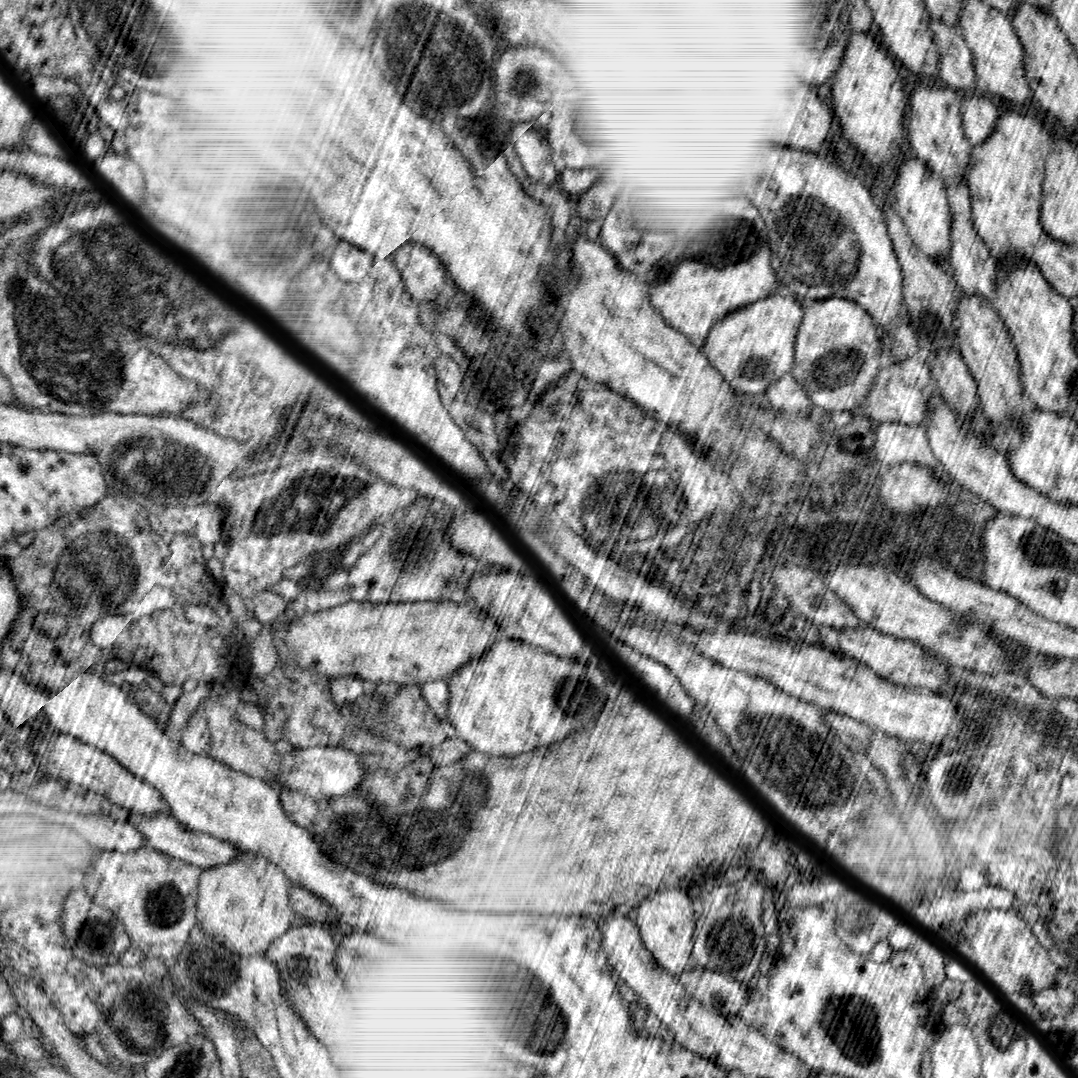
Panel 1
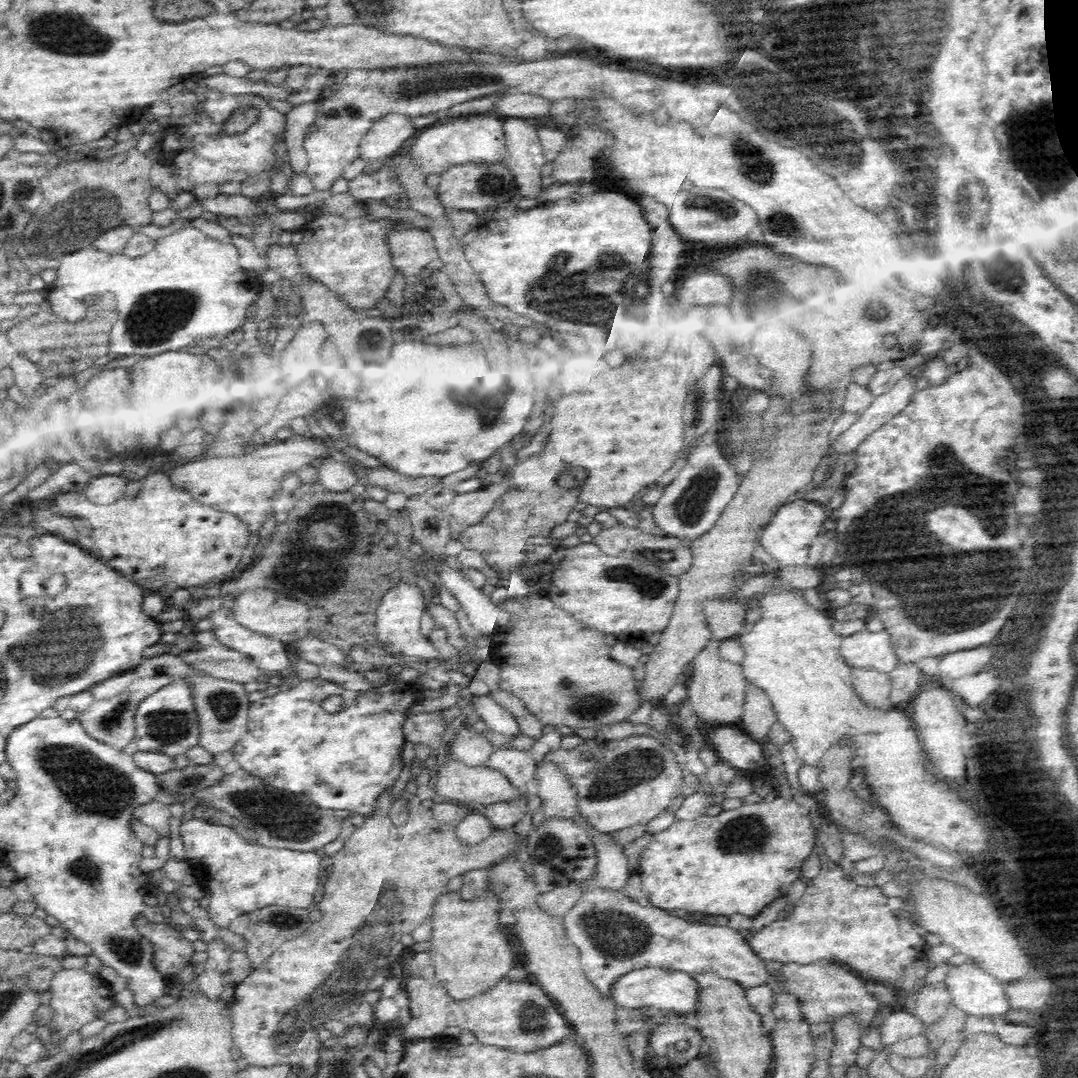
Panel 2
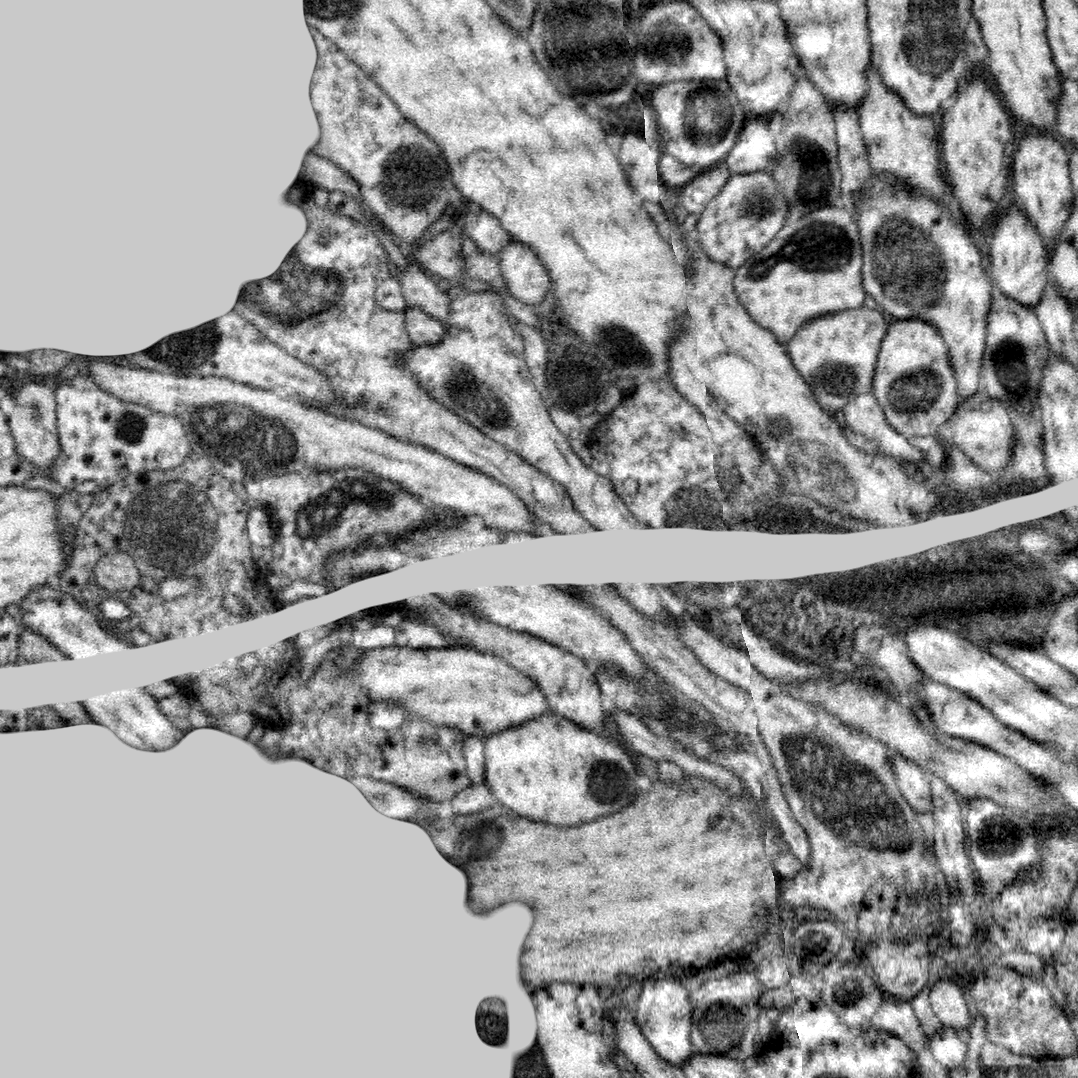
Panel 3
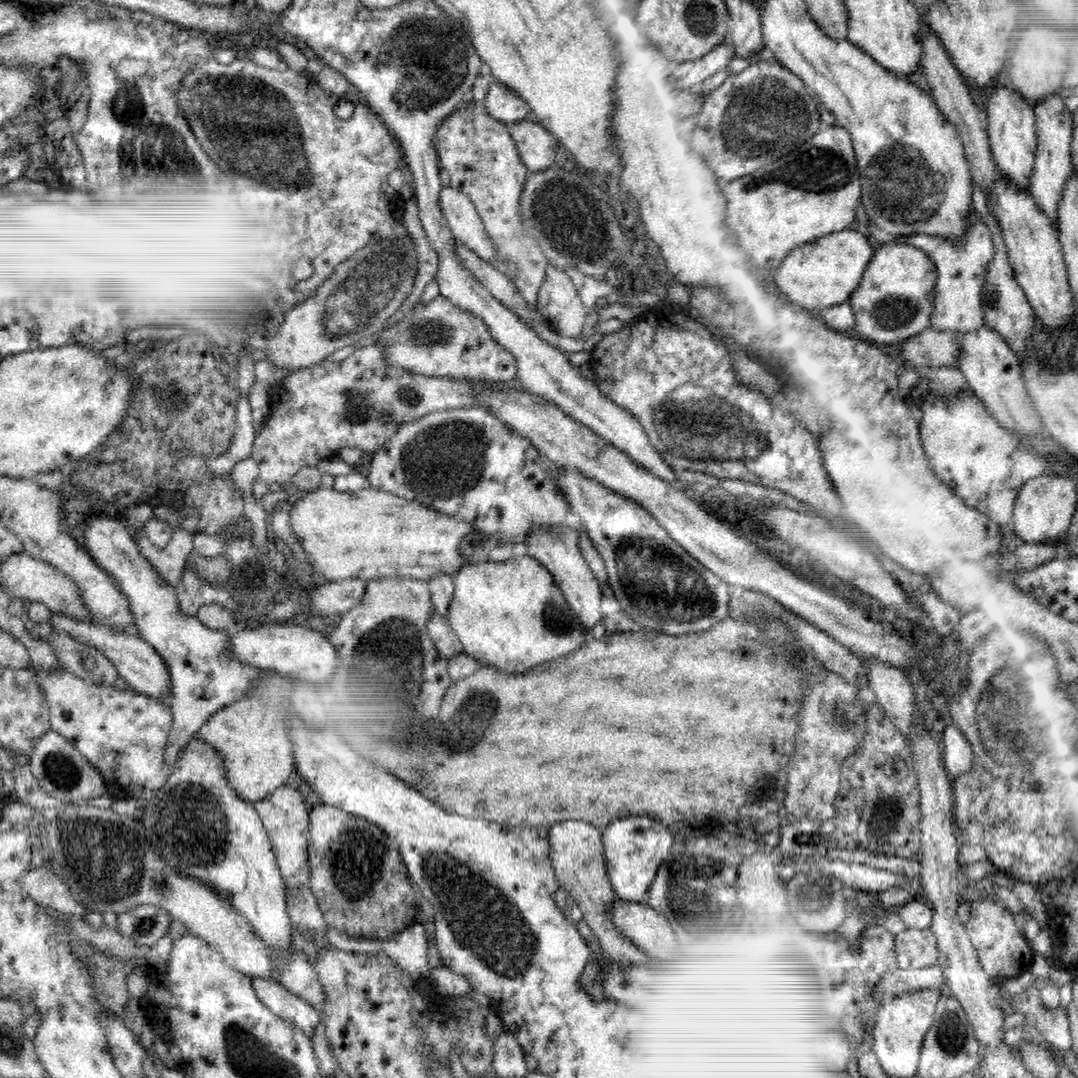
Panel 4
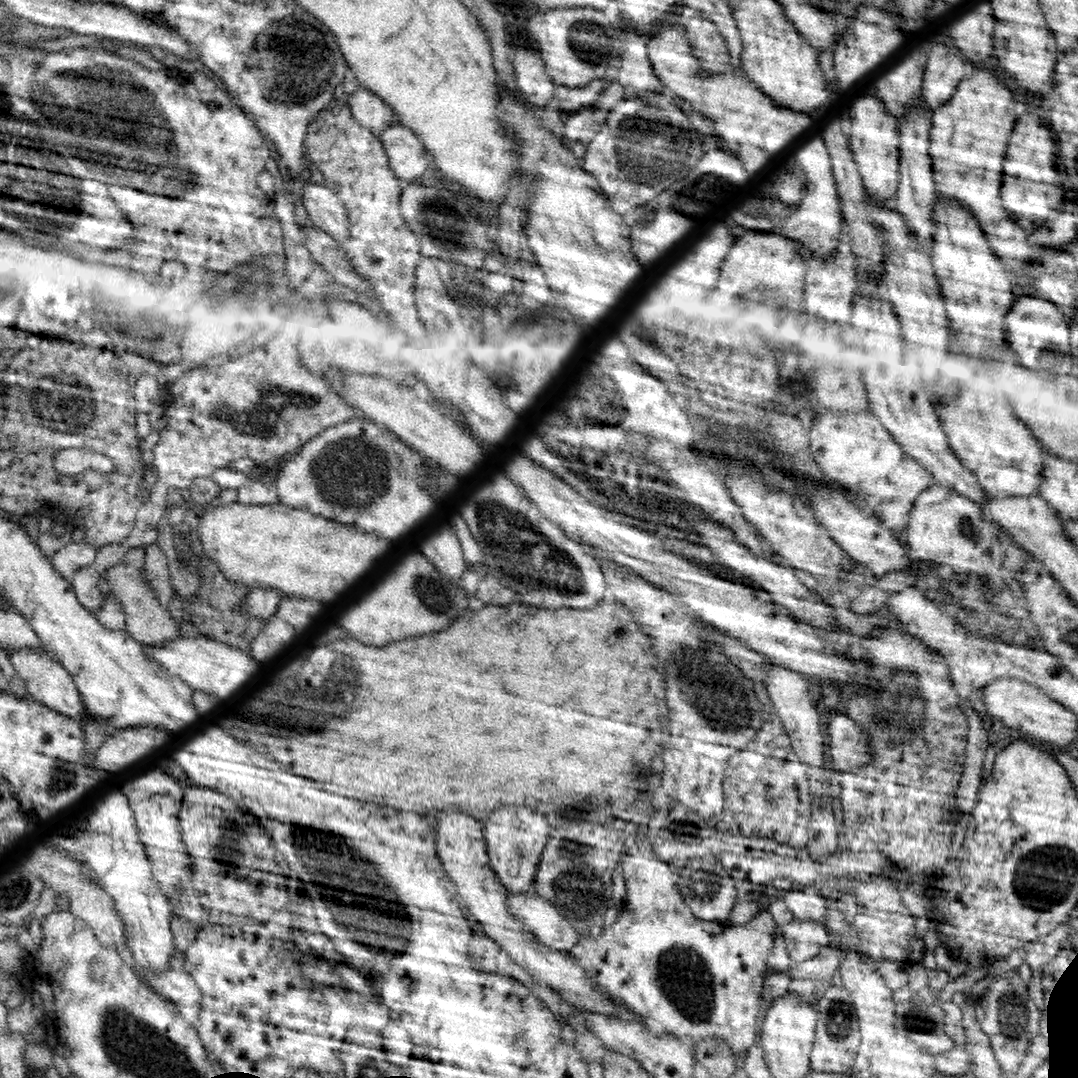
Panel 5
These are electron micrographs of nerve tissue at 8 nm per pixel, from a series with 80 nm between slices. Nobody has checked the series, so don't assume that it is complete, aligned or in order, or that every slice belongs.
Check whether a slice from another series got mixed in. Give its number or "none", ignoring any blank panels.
2

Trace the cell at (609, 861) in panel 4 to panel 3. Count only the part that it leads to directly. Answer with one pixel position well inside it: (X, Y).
(664, 1012)

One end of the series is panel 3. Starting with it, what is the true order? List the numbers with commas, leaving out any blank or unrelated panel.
3, 1, 5, 4

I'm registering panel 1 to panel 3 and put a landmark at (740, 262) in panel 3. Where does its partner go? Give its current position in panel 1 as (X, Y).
(652, 268)

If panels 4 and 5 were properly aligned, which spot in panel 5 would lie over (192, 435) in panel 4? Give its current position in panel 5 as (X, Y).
(84, 440)

